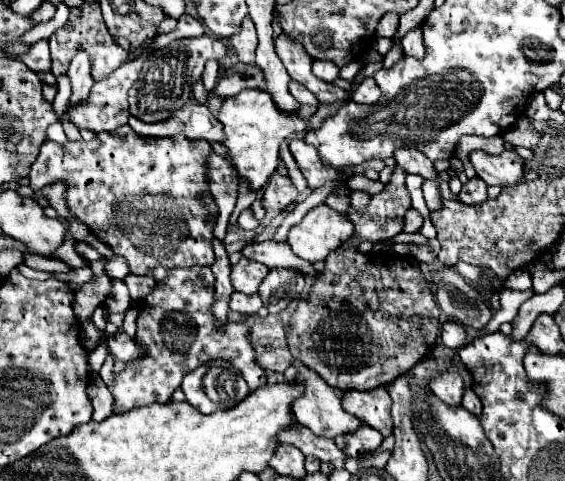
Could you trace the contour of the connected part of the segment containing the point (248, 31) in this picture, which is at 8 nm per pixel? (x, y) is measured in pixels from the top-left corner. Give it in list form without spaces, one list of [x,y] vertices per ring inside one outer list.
[[[247,16],[243,20],[243,30],[241,34],[233,36],[229,40],[235,56],[239,62],[247,64],[247,66],[255,66],[255,46],[257,46],[257,34],[255,34],[255,26],[251,22],[251,18]]]

